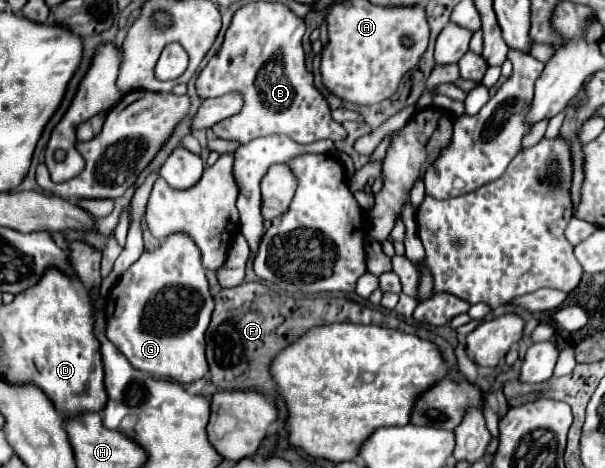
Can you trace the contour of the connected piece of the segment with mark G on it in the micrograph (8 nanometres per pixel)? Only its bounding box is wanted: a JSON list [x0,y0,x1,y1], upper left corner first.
[107,233,213,385]

